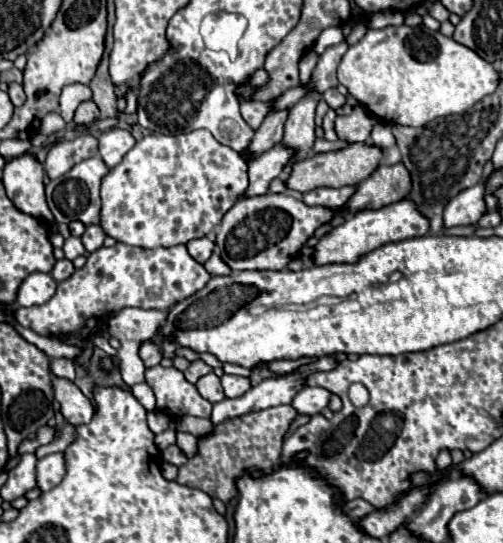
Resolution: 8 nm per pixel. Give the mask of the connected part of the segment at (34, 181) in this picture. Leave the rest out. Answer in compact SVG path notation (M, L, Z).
M21 155L5 165L1 181L5 185L7 197L19 211L37 219L53 221L53 215L45 203L43 175L45 171L35 157Z

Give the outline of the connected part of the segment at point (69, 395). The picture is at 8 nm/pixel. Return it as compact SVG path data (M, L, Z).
M53 377L53 389L55 389L55 399L61 405L61 413L67 423L71 423L75 427L91 423L95 409L75 383L71 383L67 379Z

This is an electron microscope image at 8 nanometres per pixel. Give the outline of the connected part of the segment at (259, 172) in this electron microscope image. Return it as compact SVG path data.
M275 145L275 149L269 149L267 153L263 153L263 157L255 157L249 163L249 189L247 195L263 195L269 193L269 183L275 177L281 177L283 169L293 161L295 157L295 149L291 149L289 145Z

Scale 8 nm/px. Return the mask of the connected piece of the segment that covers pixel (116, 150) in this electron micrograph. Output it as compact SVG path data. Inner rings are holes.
M109 129L99 137L99 155L107 167L115 167L135 145L135 137L125 129Z

